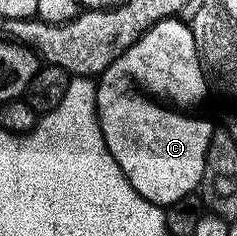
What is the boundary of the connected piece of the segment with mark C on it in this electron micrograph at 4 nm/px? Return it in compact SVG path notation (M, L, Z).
M191 30L183 31L183 35L167 35L163 39L163 43L155 43L150 47L149 42L138 42L127 53L125 53L116 63L101 76L101 82L98 84L99 96L97 97L97 105L99 106L99 124L103 130L103 136L107 142L107 147L111 151L112 157L117 161L117 165L125 173L125 177L129 181L129 185L133 185L133 189L137 189L139 196L145 201L149 201L155 207L170 209L174 203L179 203L182 199L187 199L191 194L198 192L203 186L203 178L205 177L205 169L207 168L207 154L209 153L209 145L213 134L213 126L203 115L191 115L206 99L209 99L209 84L207 75L202 72L201 63L197 57L197 46L194 45L194 37Z

